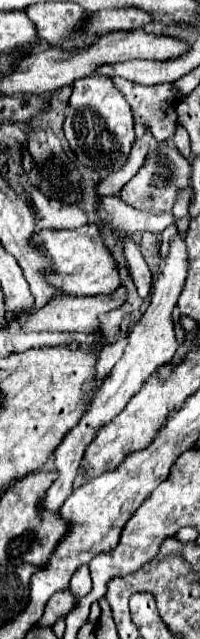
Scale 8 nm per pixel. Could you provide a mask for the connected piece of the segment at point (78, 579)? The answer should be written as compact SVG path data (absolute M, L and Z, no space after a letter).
M81 566L70 580L69 588L77 598L82 598L89 592L89 566Z

